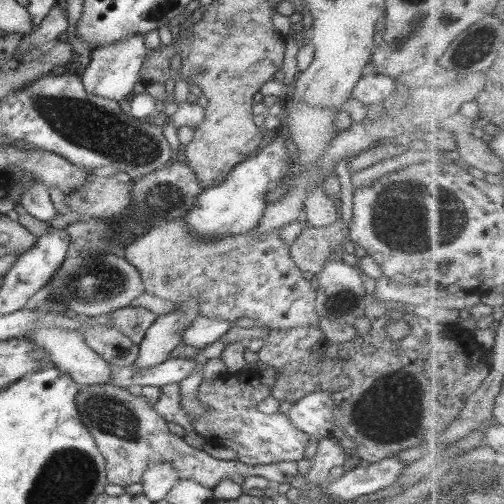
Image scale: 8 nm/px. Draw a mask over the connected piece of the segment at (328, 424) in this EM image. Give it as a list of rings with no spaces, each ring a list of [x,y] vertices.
[[[331,391],[313,392],[307,397],[299,398],[286,411],[291,424],[308,434],[311,438],[331,435],[333,428],[333,400]]]

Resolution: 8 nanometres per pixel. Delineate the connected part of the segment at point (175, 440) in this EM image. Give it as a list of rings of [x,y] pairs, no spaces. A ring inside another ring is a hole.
[[[111,386],[81,387],[75,395],[75,408],[79,420],[91,434],[97,451],[106,464],[106,482],[125,487],[128,484],[141,482],[143,470],[151,462],[165,462],[175,469],[179,479],[189,479],[212,489],[223,478],[233,474],[243,477],[262,476],[272,485],[291,482],[298,474],[296,462],[279,462],[264,466],[247,467],[238,461],[215,460],[202,450],[187,446],[183,437],[169,432],[166,421],[155,413],[149,402],[139,393],[127,389],[111,388]]]

